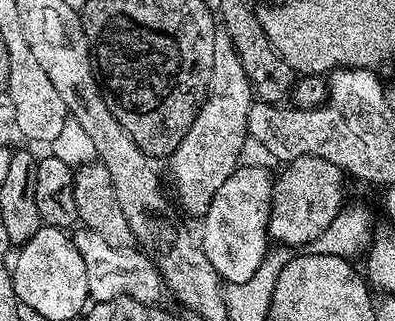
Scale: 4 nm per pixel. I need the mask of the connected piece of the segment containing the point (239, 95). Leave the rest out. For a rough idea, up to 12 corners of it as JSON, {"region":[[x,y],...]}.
{"region":[[228,32],[192,128],[168,158],[178,202],[205,216],[238,169],[255,101]]}

